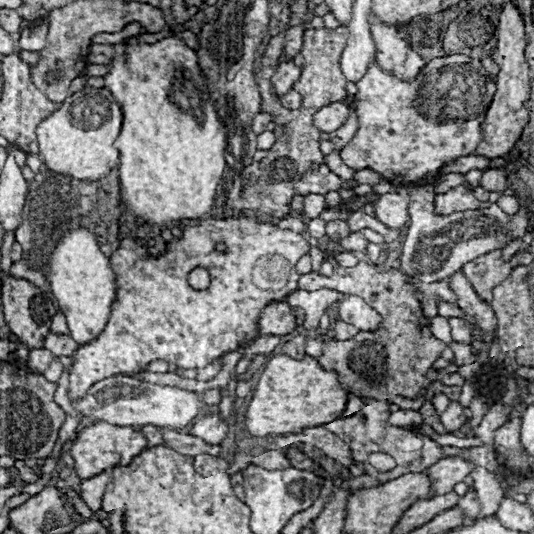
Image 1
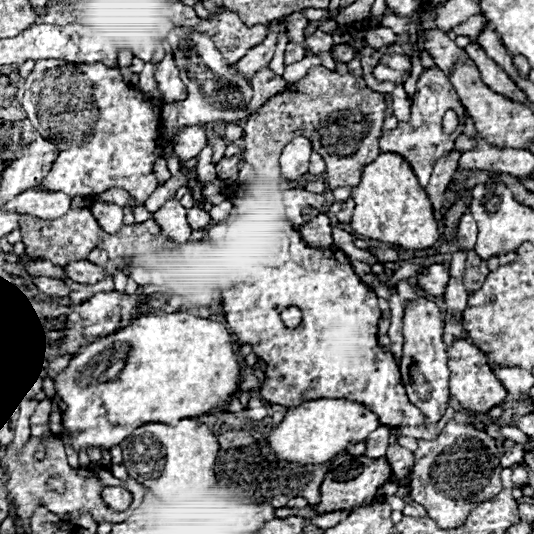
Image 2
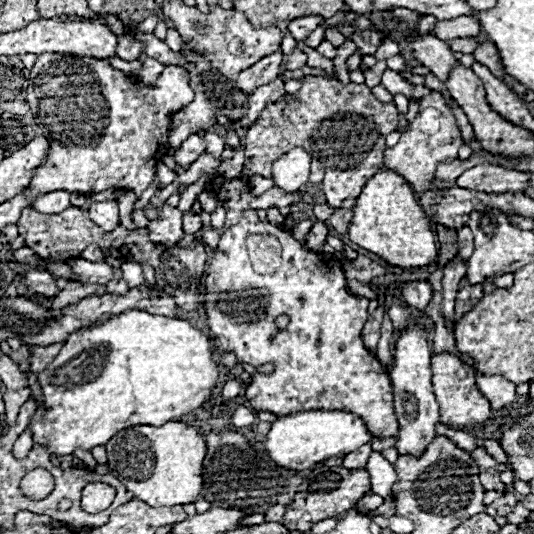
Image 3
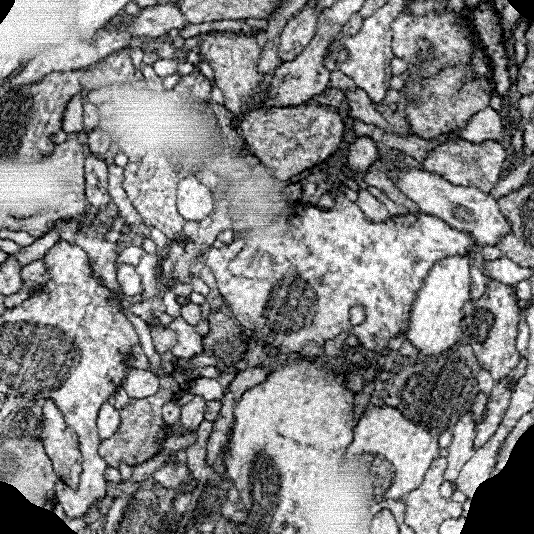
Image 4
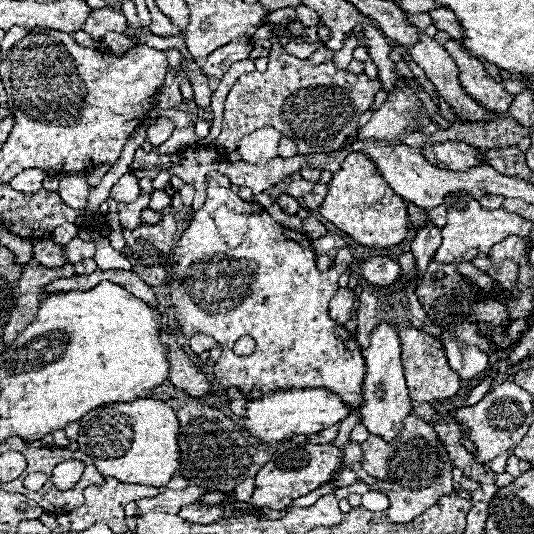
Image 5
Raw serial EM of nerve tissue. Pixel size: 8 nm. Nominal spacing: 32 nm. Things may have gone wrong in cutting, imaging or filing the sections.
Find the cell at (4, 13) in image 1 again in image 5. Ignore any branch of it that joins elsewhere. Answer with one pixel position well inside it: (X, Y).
(30, 528)

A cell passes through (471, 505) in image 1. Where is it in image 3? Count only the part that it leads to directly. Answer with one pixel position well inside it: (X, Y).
(466, 46)

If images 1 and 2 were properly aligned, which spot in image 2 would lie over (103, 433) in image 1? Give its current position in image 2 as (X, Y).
(460, 384)

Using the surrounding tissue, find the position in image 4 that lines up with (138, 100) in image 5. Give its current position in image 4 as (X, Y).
(93, 284)

